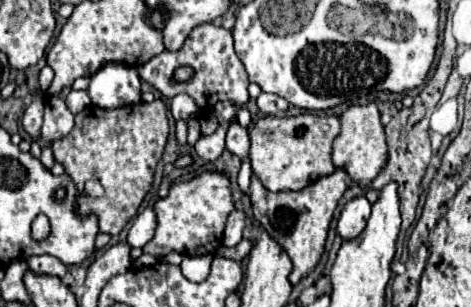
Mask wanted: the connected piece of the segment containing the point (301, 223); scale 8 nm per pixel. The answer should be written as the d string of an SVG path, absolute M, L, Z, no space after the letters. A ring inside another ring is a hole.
M336 170L334 174L316 180L314 184L306 186L300 192L276 192L276 194L268 194L268 190L262 186L262 182L252 174L252 198L254 206L252 206L252 214L254 220L258 220L262 224L262 228L282 246L282 250L290 256L292 260L292 274L288 276L288 280L296 286L302 278L306 278L316 264L320 262L322 254L324 254L324 242L328 236L328 226L330 220L334 216L334 210L342 198L342 194L346 192L350 180L348 174L344 170Z

